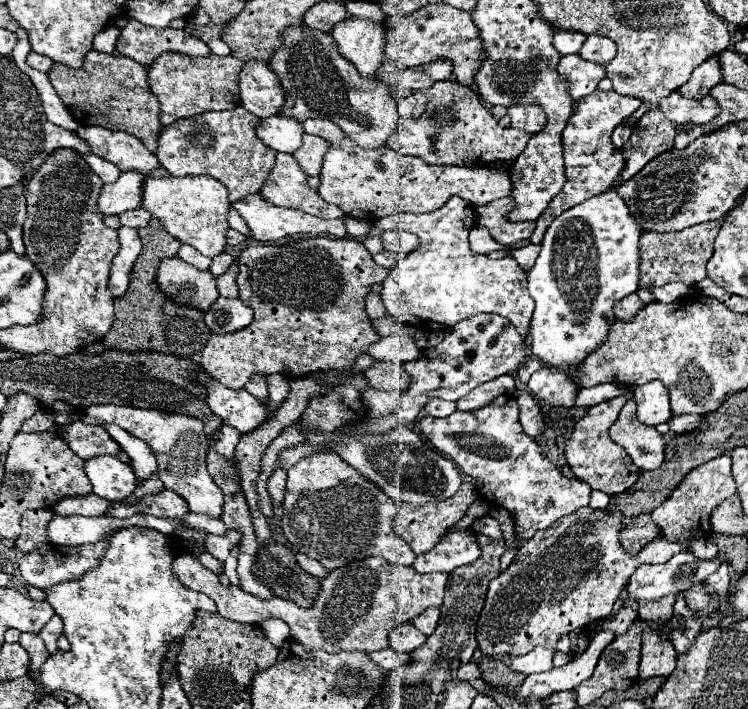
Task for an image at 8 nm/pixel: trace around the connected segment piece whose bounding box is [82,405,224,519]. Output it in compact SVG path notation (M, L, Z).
M94 405L84 411L82 417L86 423L116 423L124 431L134 437L146 441L158 459L158 477L164 487L178 493L186 499L192 513L204 513L214 519L222 517L224 495L220 487L214 483L206 469L206 433L202 431L202 423L198 419L174 413L162 413L154 409L136 409L136 407L120 407L120 405Z

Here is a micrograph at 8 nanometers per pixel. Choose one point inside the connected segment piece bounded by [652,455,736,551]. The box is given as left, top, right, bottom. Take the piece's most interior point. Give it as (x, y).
(684, 517)

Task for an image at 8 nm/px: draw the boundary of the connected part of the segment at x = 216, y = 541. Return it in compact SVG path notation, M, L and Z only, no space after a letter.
M228 531L224 537L208 535L206 537L206 551L212 553L214 559L218 559L220 563L224 563L226 557L228 557L228 551L234 547L236 541L240 541L240 533L238 531Z

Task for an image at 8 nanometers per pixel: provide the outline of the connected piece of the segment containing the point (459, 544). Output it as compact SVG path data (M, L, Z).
M450 531L446 533L438 545L418 555L412 569L416 573L450 573L460 565L468 565L480 557L480 549L476 545L474 531Z

